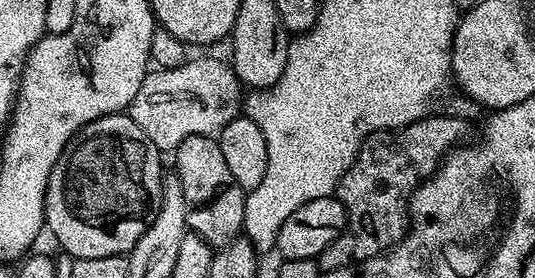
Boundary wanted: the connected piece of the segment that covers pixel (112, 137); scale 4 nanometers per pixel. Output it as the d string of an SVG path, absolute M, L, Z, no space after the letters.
M128 114L101 116L85 124L60 154L46 187L45 227L58 239L58 248L74 260L129 254L161 208L162 160L163 153Z

